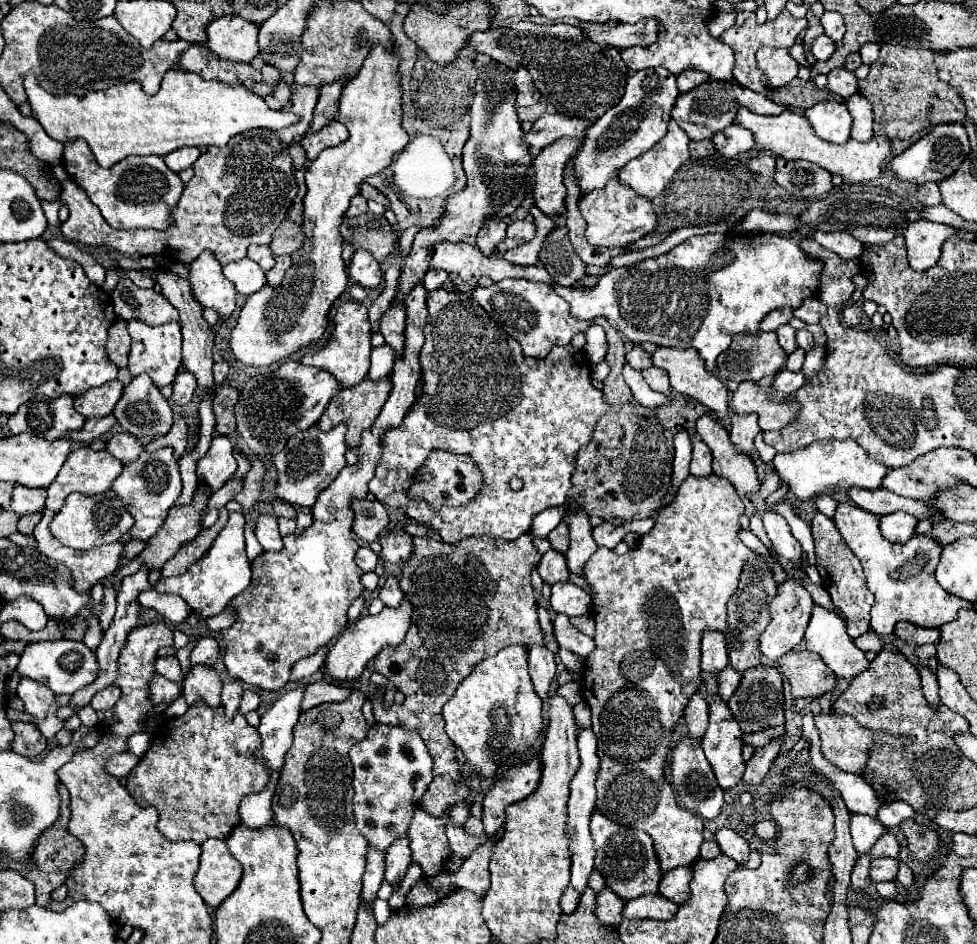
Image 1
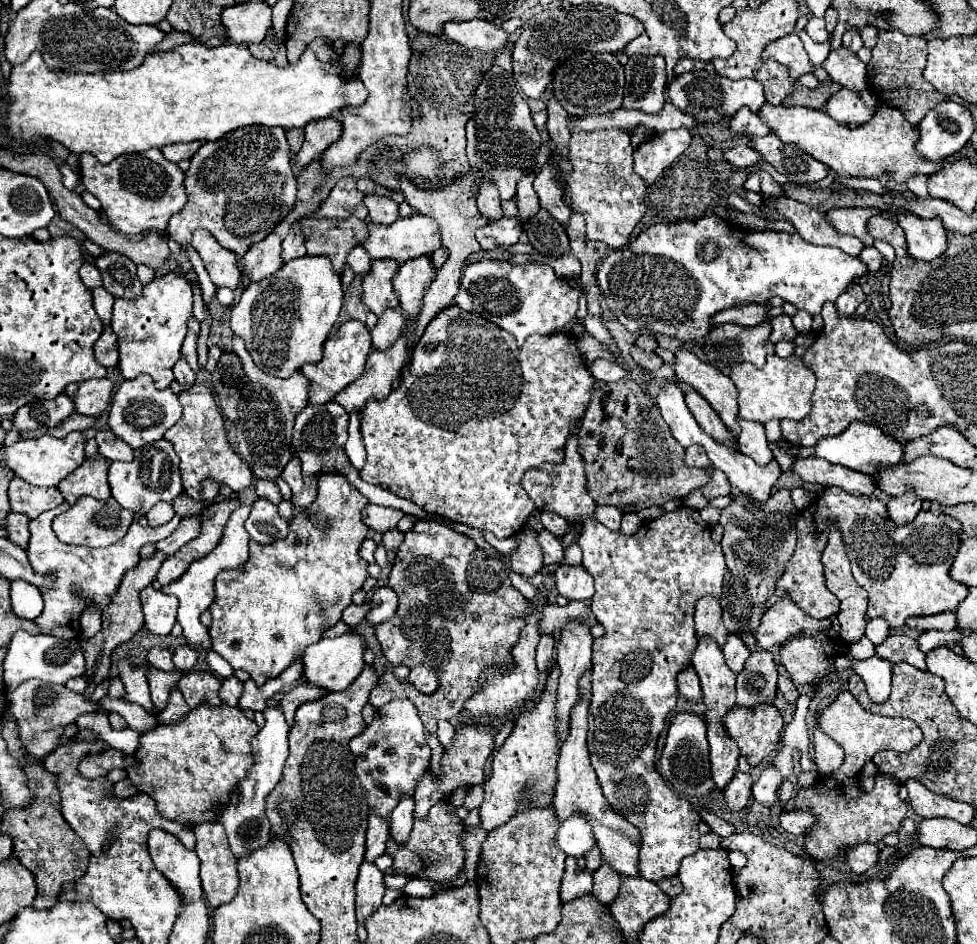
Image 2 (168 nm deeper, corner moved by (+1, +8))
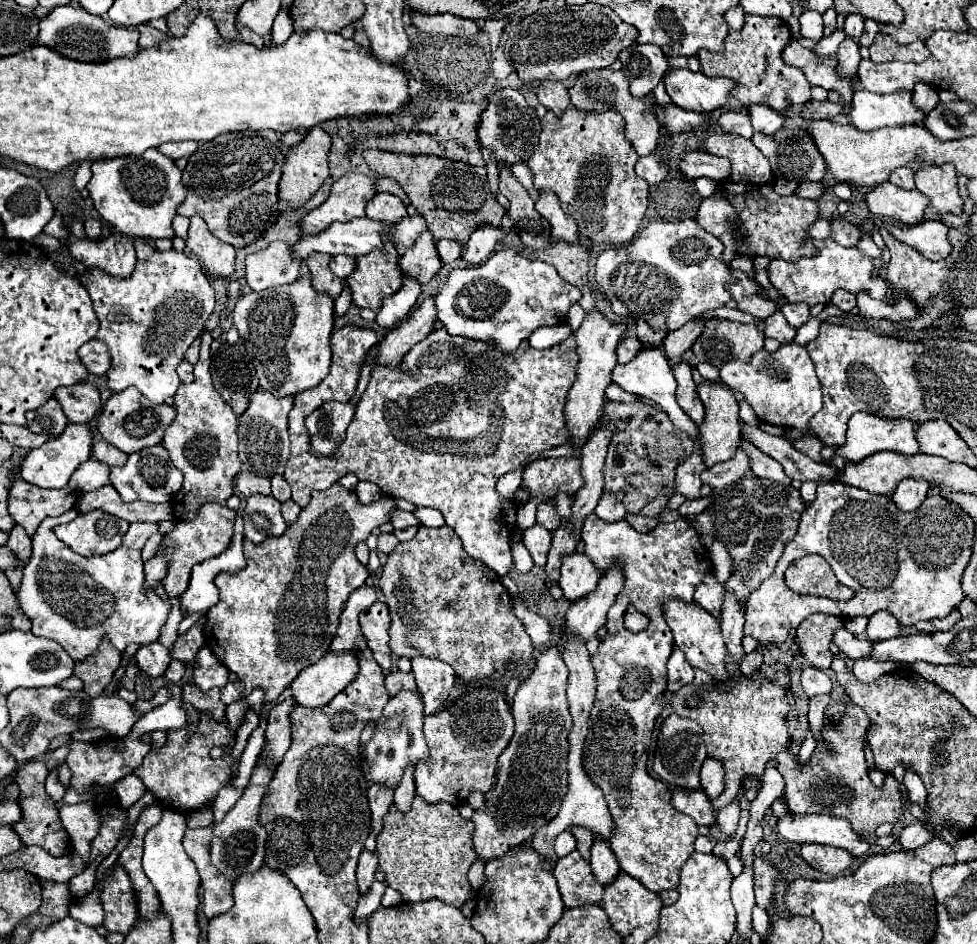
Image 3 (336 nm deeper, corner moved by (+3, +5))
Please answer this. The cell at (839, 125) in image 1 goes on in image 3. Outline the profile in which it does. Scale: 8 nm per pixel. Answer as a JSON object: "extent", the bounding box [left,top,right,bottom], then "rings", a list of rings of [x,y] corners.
{"extent":[849,89,925,131],"rings":[[[857,89],[853,93],[849,117],[859,131],[875,131],[883,127],[919,123],[925,115],[911,105],[911,93],[875,95],[865,89]]]}

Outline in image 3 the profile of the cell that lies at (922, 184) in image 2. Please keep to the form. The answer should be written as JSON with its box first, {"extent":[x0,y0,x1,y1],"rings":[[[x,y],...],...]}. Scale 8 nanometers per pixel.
{"extent":[891,167,915,191],"rings":[[[899,167],[899,169],[895,169],[895,173],[891,175],[891,183],[893,185],[897,185],[897,187],[901,187],[901,189],[907,189],[907,191],[911,191],[911,189],[915,189],[915,179],[913,179],[913,171],[911,169],[907,169],[907,167]]]}

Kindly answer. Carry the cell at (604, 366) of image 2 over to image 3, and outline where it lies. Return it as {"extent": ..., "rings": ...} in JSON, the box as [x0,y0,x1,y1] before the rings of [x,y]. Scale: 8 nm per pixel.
{"extent":[611,347,703,447],"rings":[[[645,347],[643,353],[639,353],[639,357],[635,357],[635,361],[629,361],[627,365],[617,365],[611,371],[611,381],[617,383],[621,389],[633,393],[633,395],[641,395],[645,399],[655,401],[669,415],[669,421],[673,423],[673,427],[677,427],[679,431],[683,431],[695,443],[695,447],[703,447],[703,441],[701,441],[701,435],[699,435],[699,427],[689,419],[689,415],[675,401],[677,381],[675,381],[675,375],[671,373],[669,359],[659,349]]]}

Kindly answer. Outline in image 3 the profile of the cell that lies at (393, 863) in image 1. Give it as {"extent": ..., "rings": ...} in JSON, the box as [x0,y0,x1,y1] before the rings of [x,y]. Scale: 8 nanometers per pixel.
{"extent":[395,767,415,813],"rings":[[[413,767],[407,769],[407,773],[403,775],[399,787],[395,789],[395,807],[403,813],[407,813],[411,809],[411,803],[415,799],[415,781],[413,781]]]}

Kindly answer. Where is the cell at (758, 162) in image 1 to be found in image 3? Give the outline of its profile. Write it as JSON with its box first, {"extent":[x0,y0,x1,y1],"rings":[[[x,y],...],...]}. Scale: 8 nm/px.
{"extent":[679,153,731,183],"rings":[[[687,153],[683,157],[683,161],[679,163],[681,171],[689,177],[689,179],[697,179],[697,177],[707,177],[713,179],[717,183],[725,181],[731,173],[731,161],[723,159],[723,157],[715,157],[709,153]]]}

